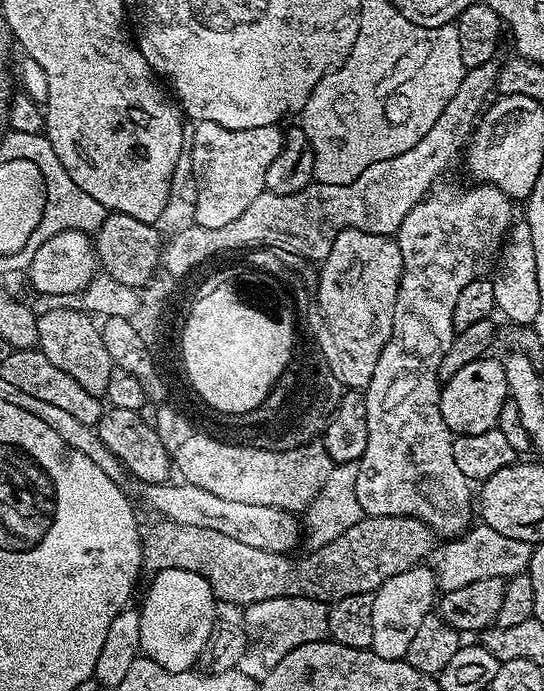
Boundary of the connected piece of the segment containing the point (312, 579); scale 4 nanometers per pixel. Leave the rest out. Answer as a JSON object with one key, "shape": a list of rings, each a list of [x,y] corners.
{"shape":[[[415,516],[365,517],[329,544],[309,551],[309,556],[292,560],[296,558],[282,552],[257,550],[206,526],[182,526],[163,518],[157,521],[142,536],[143,571],[148,574],[171,568],[193,571],[210,584],[221,605],[251,606],[299,598],[331,606],[347,596],[373,594],[387,579],[419,565],[434,539],[432,529]]]}

